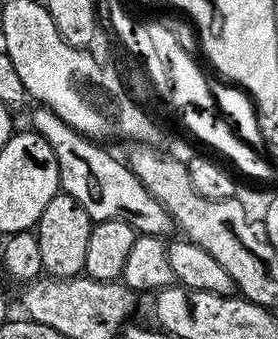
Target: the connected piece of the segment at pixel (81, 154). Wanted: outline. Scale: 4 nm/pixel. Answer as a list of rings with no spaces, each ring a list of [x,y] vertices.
[[[36,108],[32,114],[31,129],[36,131],[50,148],[54,148],[54,160],[58,160],[60,173],[60,189],[65,194],[74,196],[82,208],[90,215],[93,223],[106,220],[122,220],[136,229],[137,234],[154,234],[165,236],[174,230],[174,223],[170,212],[146,192],[142,180],[134,176],[127,161],[115,158],[108,150],[103,150],[99,141],[79,134],[74,128],[67,126],[54,112],[43,108]]]

